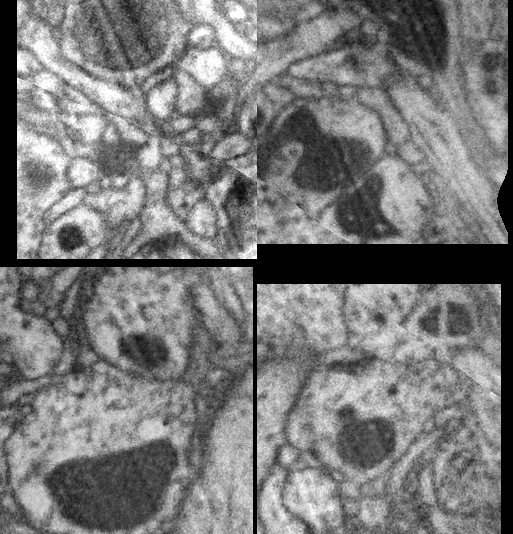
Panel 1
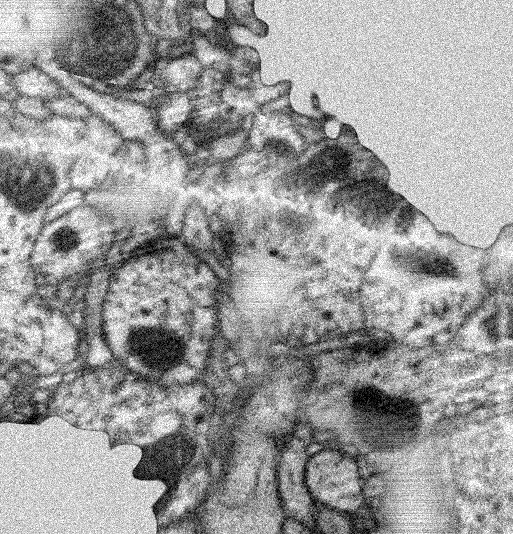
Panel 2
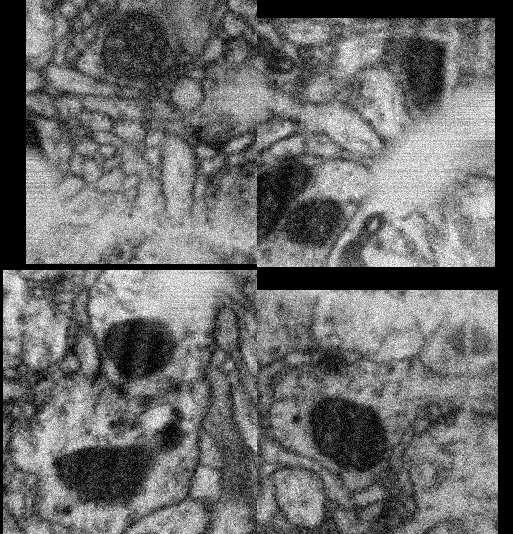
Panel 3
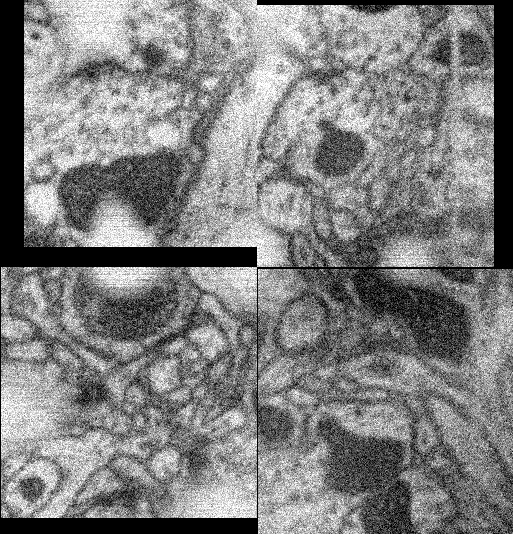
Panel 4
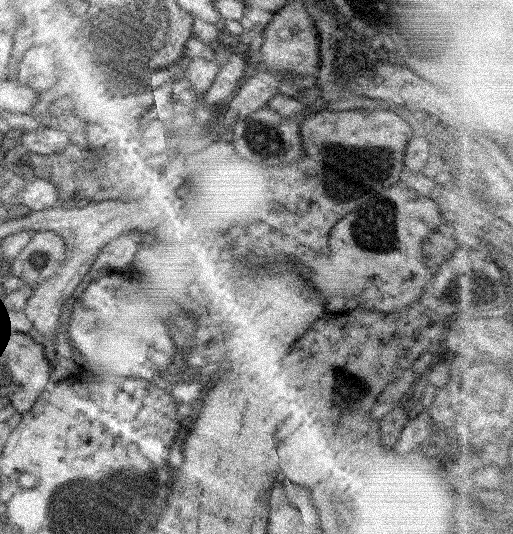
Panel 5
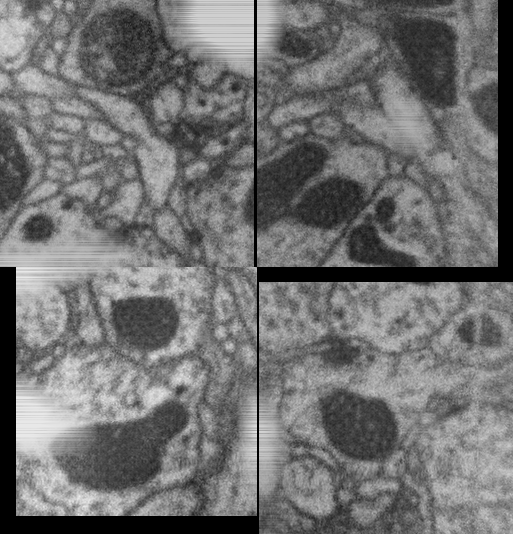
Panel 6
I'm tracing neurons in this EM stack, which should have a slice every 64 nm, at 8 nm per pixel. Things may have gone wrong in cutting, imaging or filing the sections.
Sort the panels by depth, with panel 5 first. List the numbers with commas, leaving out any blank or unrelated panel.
5, 4, 1, 2, 6, 3

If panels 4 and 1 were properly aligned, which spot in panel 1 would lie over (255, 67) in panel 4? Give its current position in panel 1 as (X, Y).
(247, 364)

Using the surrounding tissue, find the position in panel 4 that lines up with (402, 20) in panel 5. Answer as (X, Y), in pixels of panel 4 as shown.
(413, 311)

